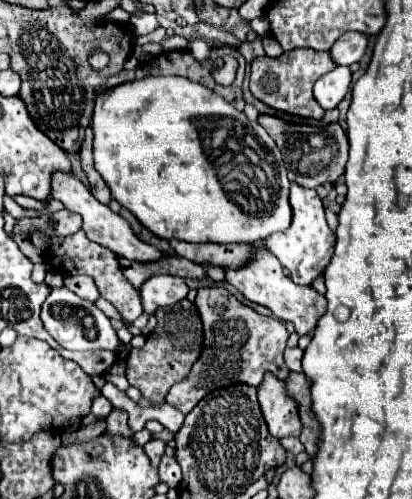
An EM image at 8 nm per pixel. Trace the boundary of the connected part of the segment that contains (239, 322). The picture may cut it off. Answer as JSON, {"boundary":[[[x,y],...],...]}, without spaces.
{"boundary":[[[202,287],[196,295],[196,309],[202,319],[204,329],[204,349],[194,361],[188,377],[178,381],[168,391],[168,403],[180,409],[184,415],[194,409],[194,405],[208,393],[234,385],[246,383],[258,387],[264,373],[272,371],[280,381],[288,379],[290,369],[284,363],[284,349],[290,337],[286,325],[274,317],[264,317],[254,309],[242,305],[224,287]]]}

